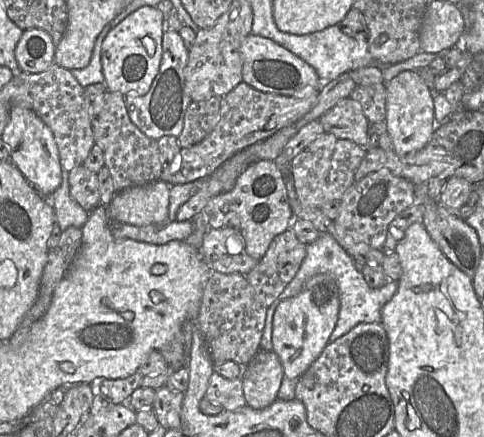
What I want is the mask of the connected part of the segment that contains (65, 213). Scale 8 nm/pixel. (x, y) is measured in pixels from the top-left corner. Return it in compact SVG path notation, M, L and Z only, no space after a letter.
M62 168L62 182L60 186L46 198L54 208L55 219L61 231L70 226L82 228L86 223L89 212L84 210L70 194L69 172Z

